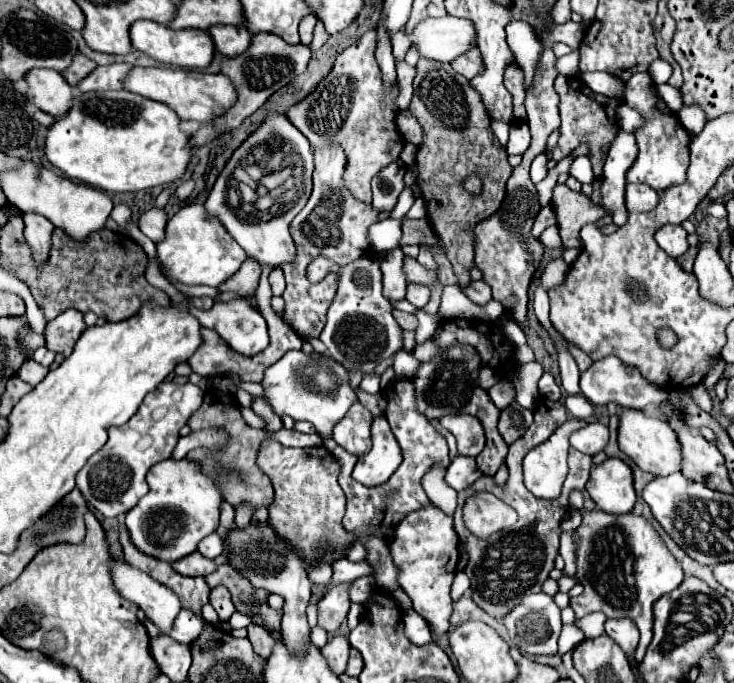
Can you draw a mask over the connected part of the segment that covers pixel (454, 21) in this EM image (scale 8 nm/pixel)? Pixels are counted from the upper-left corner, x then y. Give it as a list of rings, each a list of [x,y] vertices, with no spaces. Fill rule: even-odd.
[[[454,16],[426,18],[414,28],[410,42],[420,58],[450,62],[474,48],[474,26],[470,20]]]

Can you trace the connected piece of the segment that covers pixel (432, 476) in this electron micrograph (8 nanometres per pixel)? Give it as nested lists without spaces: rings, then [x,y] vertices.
[[[434,466],[424,478],[422,478],[424,492],[436,504],[444,514],[452,516],[456,510],[456,492],[444,482],[444,470]]]

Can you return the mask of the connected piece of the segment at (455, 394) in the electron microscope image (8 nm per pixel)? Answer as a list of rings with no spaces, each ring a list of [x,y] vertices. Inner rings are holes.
[[[450,344],[446,350],[434,354],[432,360],[422,362],[416,368],[416,372],[412,376],[412,384],[414,384],[414,390],[416,390],[416,410],[420,414],[424,414],[428,420],[442,418],[446,414],[454,414],[454,406],[460,406],[460,412],[472,414],[482,422],[484,434],[486,434],[486,446],[484,446],[482,454],[476,458],[476,462],[478,462],[480,470],[484,470],[484,474],[494,476],[496,470],[506,460],[508,444],[504,442],[504,438],[500,436],[500,432],[496,428],[500,410],[490,400],[488,392],[480,386],[480,380],[478,380],[480,368],[482,368],[482,360],[472,346]]]

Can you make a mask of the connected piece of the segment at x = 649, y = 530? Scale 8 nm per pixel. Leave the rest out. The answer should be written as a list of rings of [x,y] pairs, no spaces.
[[[600,510],[584,512],[582,516],[584,520],[576,530],[576,576],[584,586],[584,592],[576,598],[570,598],[570,606],[578,618],[584,618],[592,612],[602,612],[606,618],[634,620],[640,630],[636,662],[642,662],[652,640],[652,606],[660,596],[670,594],[680,586],[684,572],[646,518],[634,514],[614,516]]]

